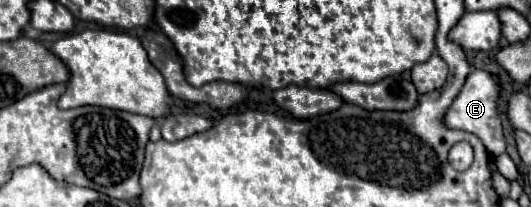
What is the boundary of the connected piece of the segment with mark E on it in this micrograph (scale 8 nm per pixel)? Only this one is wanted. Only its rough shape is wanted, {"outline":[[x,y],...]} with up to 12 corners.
{"outline":[[476,69],[444,125],[474,133],[492,157],[506,151],[498,79]]}

